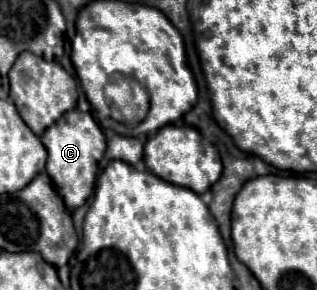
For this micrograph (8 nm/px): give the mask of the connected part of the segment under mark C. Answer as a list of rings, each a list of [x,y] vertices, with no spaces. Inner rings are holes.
[[[70,110],[54,126],[46,128],[40,140],[48,150],[48,160],[46,160],[48,176],[52,178],[66,208],[68,210],[80,208],[94,192],[98,162],[106,150],[106,138],[100,126],[94,122],[94,118],[88,112]]]

